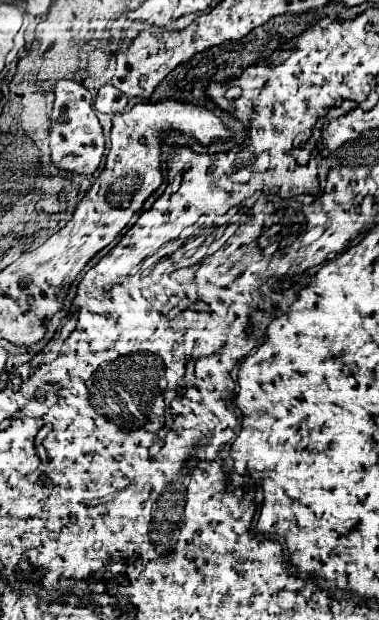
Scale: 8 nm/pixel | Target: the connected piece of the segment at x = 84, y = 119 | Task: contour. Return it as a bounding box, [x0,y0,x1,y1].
[50,80,104,174]

